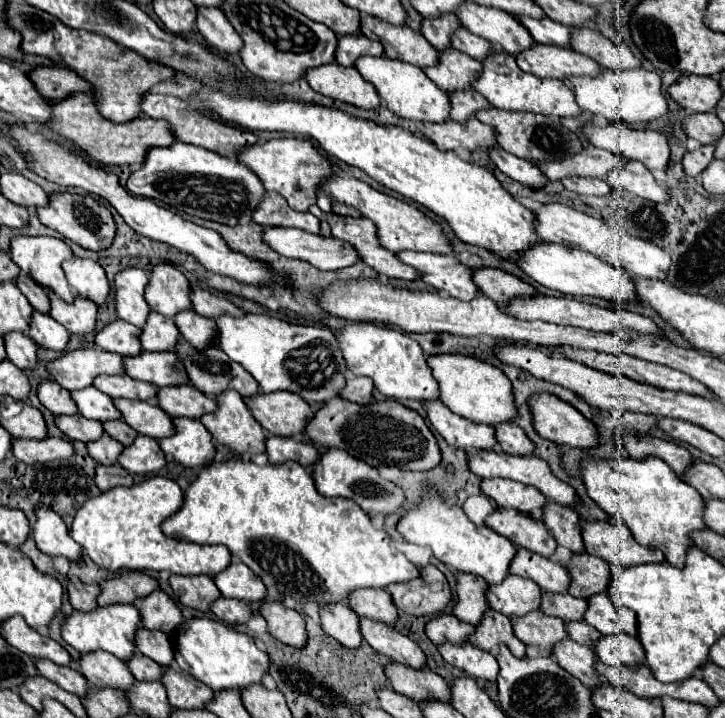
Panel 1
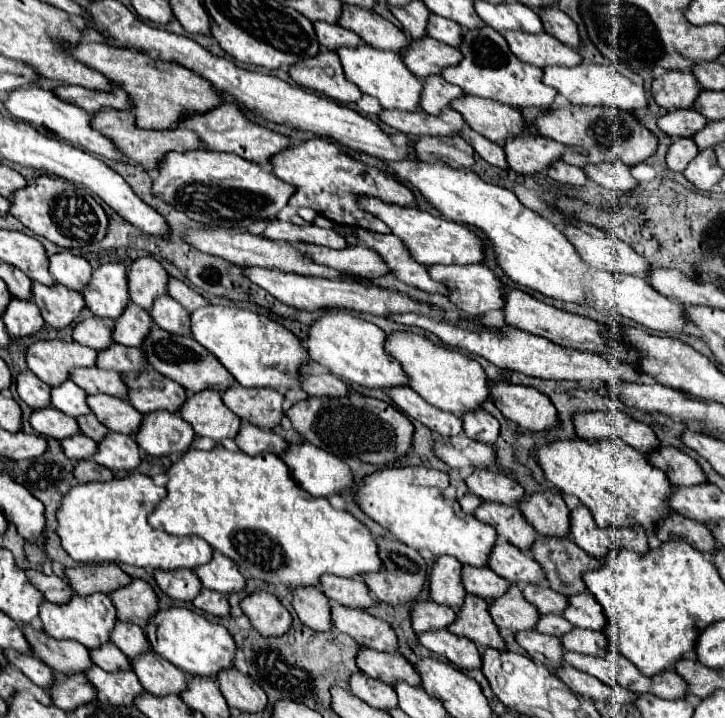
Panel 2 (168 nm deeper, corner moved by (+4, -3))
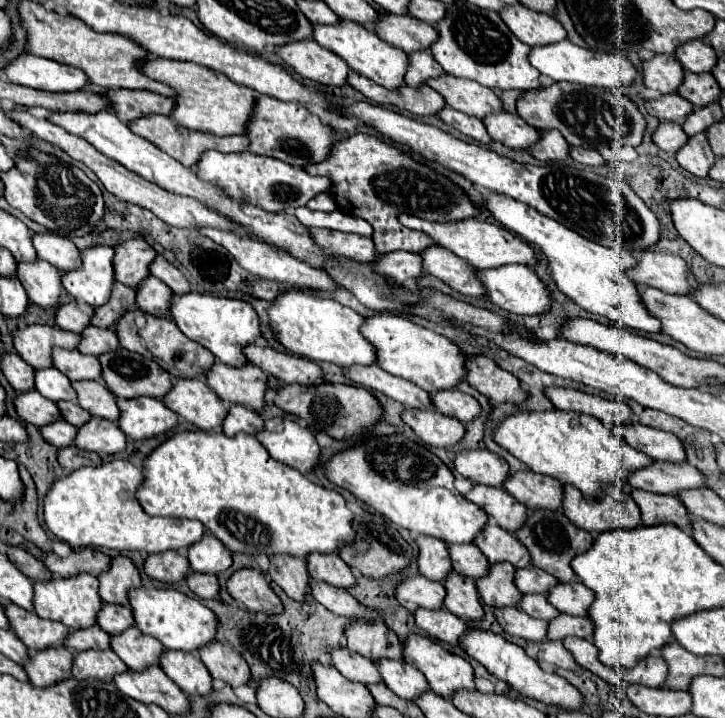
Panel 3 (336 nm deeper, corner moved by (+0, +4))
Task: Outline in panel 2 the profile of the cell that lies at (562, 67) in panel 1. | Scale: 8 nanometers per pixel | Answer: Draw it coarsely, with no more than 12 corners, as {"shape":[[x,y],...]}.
{"shape":[[505,31],[511,51],[535,67],[575,67],[581,55],[549,33]]}

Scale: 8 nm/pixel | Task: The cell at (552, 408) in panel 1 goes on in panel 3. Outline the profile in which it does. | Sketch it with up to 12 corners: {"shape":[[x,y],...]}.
{"shape":[[485,356],[467,360],[467,382],[491,402],[523,406],[519,380]]}

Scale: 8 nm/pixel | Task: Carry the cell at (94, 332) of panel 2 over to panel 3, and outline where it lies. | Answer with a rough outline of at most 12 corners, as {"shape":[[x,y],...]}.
{"shape":[[85,302],[61,304],[57,324],[81,334],[91,324],[95,308]]}

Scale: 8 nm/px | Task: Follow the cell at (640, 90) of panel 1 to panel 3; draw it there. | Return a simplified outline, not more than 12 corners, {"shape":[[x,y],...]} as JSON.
{"shape":[[571,44],[533,48],[531,66],[557,82],[631,86],[637,68],[621,53]]}

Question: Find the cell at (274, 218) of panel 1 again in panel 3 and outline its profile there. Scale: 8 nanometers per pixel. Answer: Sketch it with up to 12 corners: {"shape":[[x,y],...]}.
{"shape":[[309,228],[325,252],[359,262],[377,260],[371,238],[359,234]]}

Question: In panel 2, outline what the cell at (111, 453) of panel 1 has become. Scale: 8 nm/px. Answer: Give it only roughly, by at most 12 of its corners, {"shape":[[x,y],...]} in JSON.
{"shape":[[81,433],[61,441],[73,461],[95,453],[93,439]]}

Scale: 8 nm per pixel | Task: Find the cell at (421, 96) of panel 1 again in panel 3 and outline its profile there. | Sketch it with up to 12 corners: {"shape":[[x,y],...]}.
{"shape":[[365,26],[313,28],[323,48],[387,90],[405,84],[409,56]]}

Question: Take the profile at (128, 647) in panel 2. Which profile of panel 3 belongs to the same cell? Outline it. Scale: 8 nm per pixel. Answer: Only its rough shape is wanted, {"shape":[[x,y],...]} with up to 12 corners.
{"shape":[[105,604],[97,624],[111,636],[133,626],[129,606]]}

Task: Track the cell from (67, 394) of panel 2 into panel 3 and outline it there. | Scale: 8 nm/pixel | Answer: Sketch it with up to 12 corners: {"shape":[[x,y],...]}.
{"shape":[[57,368],[35,372],[35,390],[53,402],[77,402]]}

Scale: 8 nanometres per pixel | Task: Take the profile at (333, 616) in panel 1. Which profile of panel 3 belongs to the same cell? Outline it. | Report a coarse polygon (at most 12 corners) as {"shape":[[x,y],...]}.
{"shape":[[273,556],[269,574],[301,604],[309,592],[305,560]]}

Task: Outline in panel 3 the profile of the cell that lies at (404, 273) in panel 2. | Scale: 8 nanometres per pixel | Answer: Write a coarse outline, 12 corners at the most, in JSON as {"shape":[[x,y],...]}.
{"shape":[[431,244],[419,252],[431,274],[465,296],[483,296],[473,268]]}

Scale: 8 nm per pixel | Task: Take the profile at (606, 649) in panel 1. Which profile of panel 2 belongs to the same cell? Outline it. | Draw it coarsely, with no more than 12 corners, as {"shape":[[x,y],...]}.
{"shape":[[575,627],[561,635],[569,651],[609,655],[609,641],[601,631]]}

